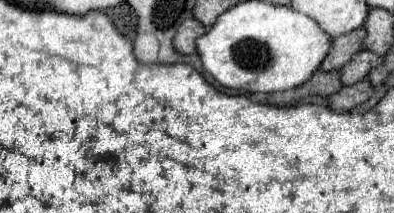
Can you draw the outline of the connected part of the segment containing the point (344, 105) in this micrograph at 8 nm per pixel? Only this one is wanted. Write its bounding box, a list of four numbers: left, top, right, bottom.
[328,81,372,111]

